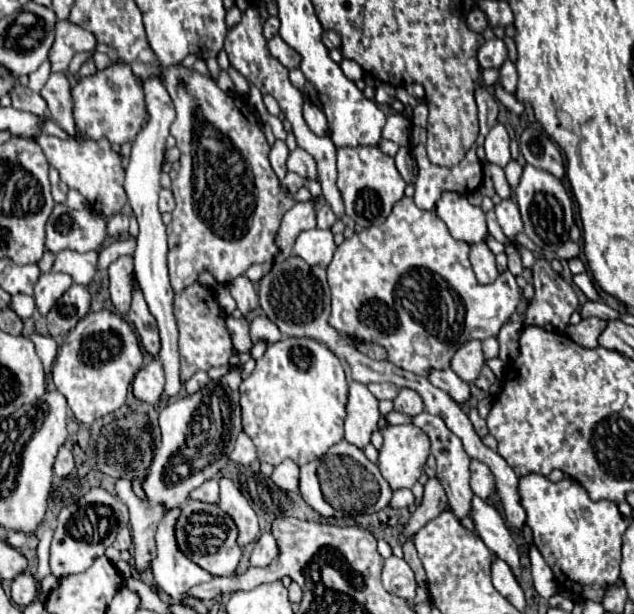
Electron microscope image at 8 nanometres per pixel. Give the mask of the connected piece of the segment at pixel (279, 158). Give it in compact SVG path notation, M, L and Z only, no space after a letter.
M275 139L275 143L271 145L271 153L269 153L269 161L271 161L271 167L275 169L277 177L283 179L287 169L285 169L285 161L287 161L287 155L289 155L289 149L285 145L285 141L281 139Z

